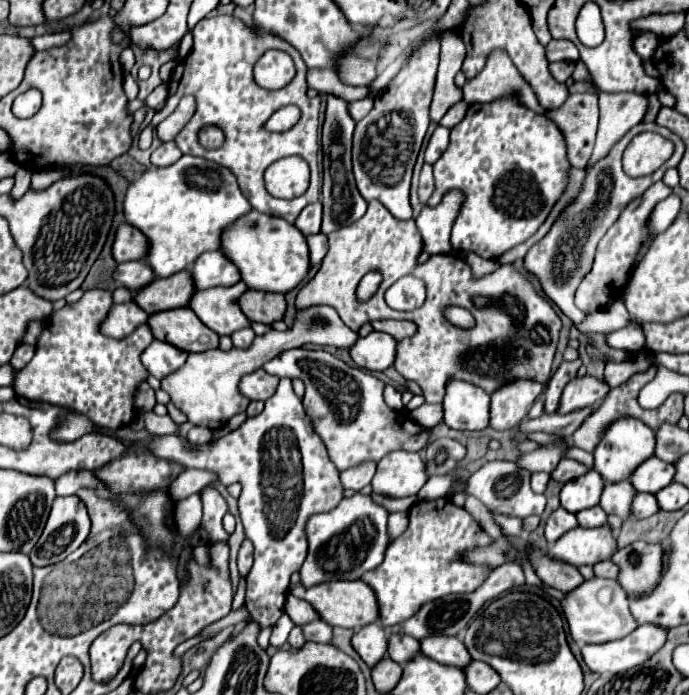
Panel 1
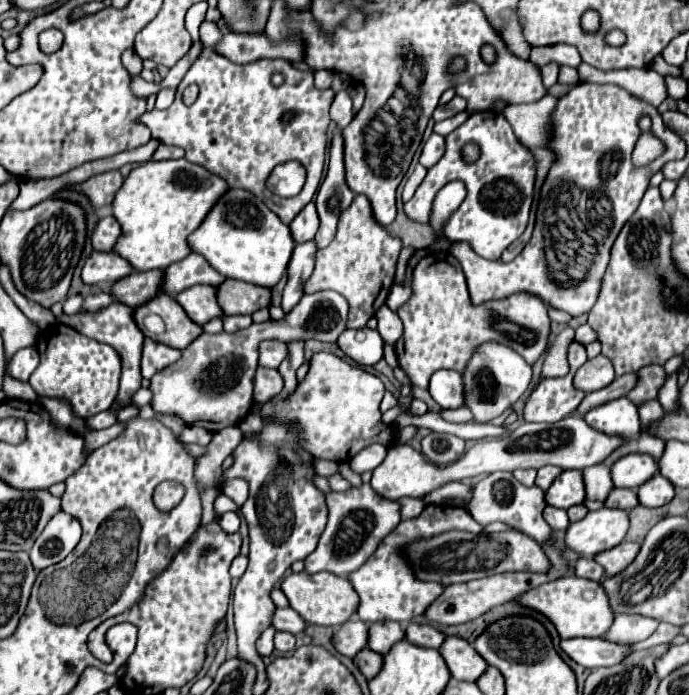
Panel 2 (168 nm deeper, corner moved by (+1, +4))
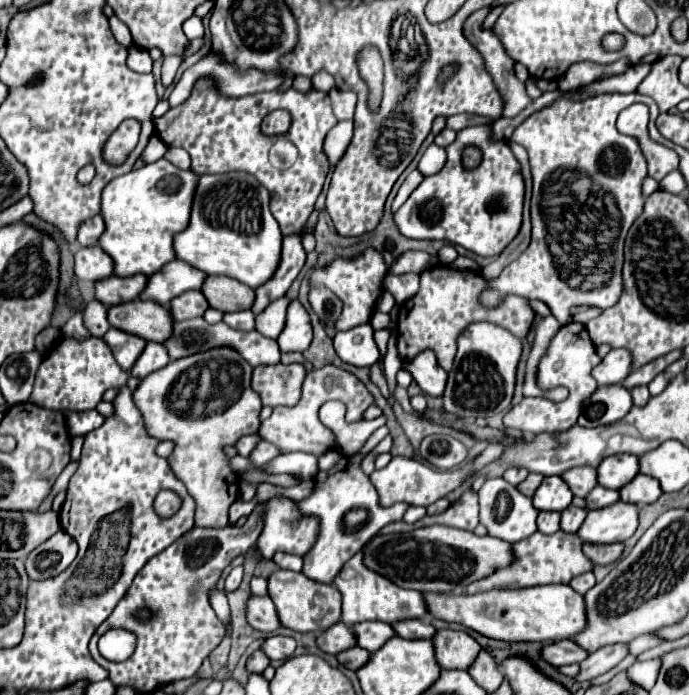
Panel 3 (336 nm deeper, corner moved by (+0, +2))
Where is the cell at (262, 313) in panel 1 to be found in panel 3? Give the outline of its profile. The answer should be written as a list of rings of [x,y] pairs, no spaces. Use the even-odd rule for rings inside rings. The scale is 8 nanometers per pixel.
[[[208,276],[202,294],[208,304],[220,312],[238,312],[254,304],[254,290],[228,276]]]

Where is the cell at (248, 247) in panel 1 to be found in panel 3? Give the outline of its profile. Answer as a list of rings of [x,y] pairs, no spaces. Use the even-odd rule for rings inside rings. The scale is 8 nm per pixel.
[[[228,172],[200,176],[190,226],[174,236],[176,258],[206,274],[236,278],[256,290],[270,280],[282,250],[282,232],[268,208],[270,194],[250,174]]]

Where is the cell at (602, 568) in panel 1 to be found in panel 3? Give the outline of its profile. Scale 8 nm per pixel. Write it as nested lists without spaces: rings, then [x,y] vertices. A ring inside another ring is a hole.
[[[586,572],[586,574],[578,576],[578,578],[572,578],[572,582],[570,582],[570,586],[580,594],[586,594],[594,584],[596,584],[596,578],[594,578],[592,572]]]

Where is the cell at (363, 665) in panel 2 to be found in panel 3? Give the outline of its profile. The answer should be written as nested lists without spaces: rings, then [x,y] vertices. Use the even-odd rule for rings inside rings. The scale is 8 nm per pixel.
[[[354,646],[354,648],[350,648],[350,650],[340,652],[336,658],[338,658],[338,662],[340,662],[342,666],[346,666],[346,668],[350,668],[350,670],[360,670],[360,668],[370,660],[370,652],[360,650],[360,646]]]

